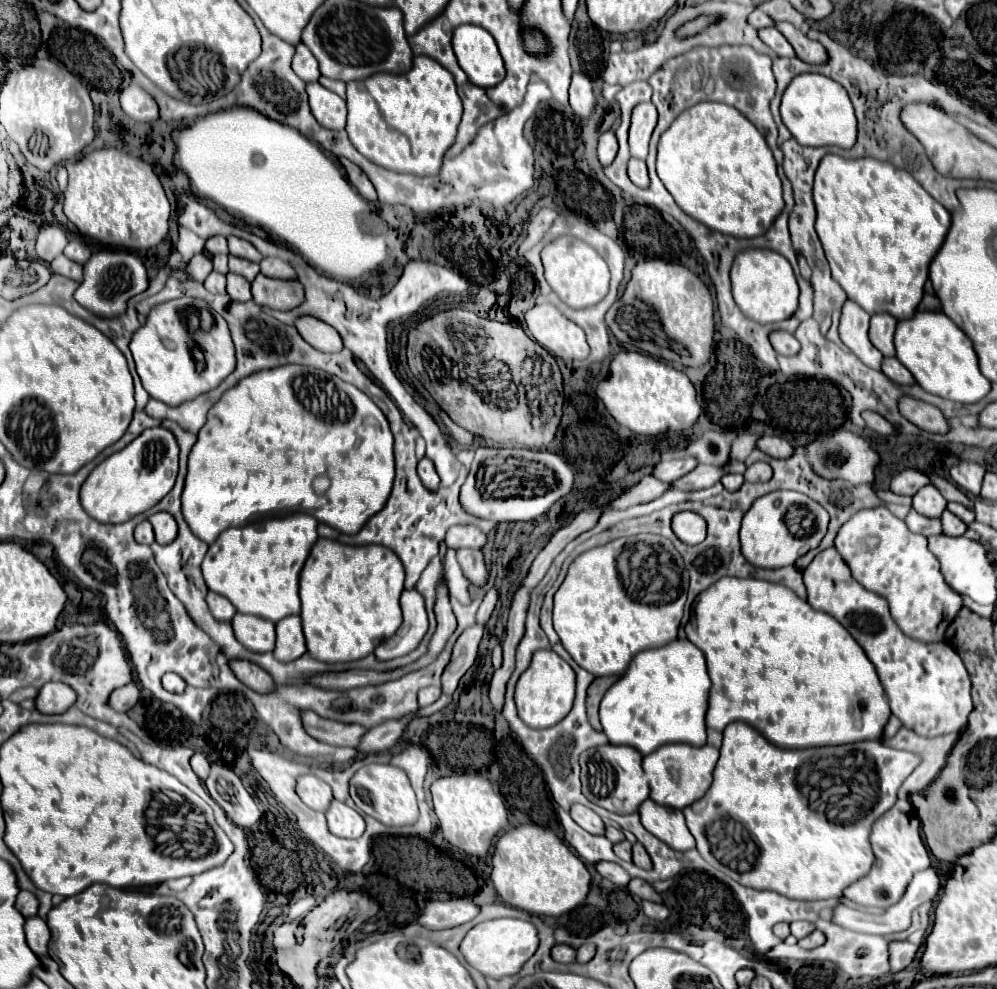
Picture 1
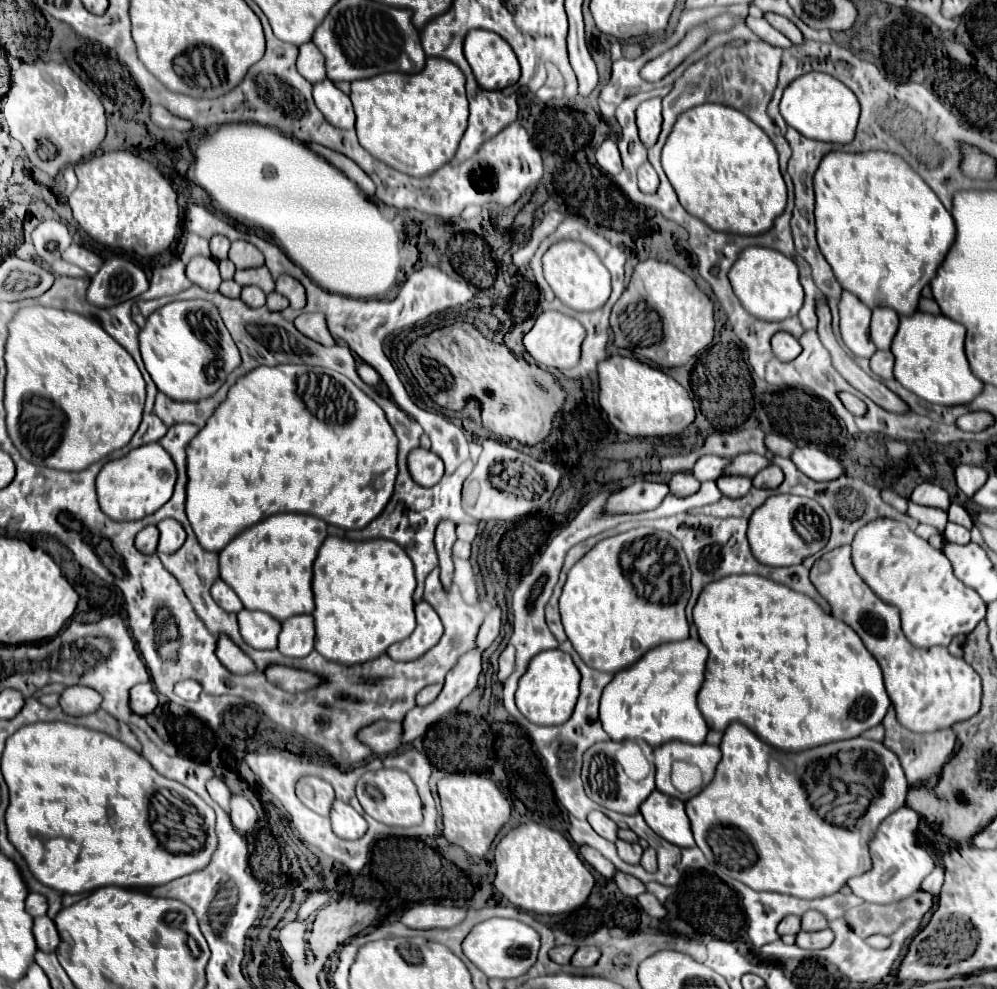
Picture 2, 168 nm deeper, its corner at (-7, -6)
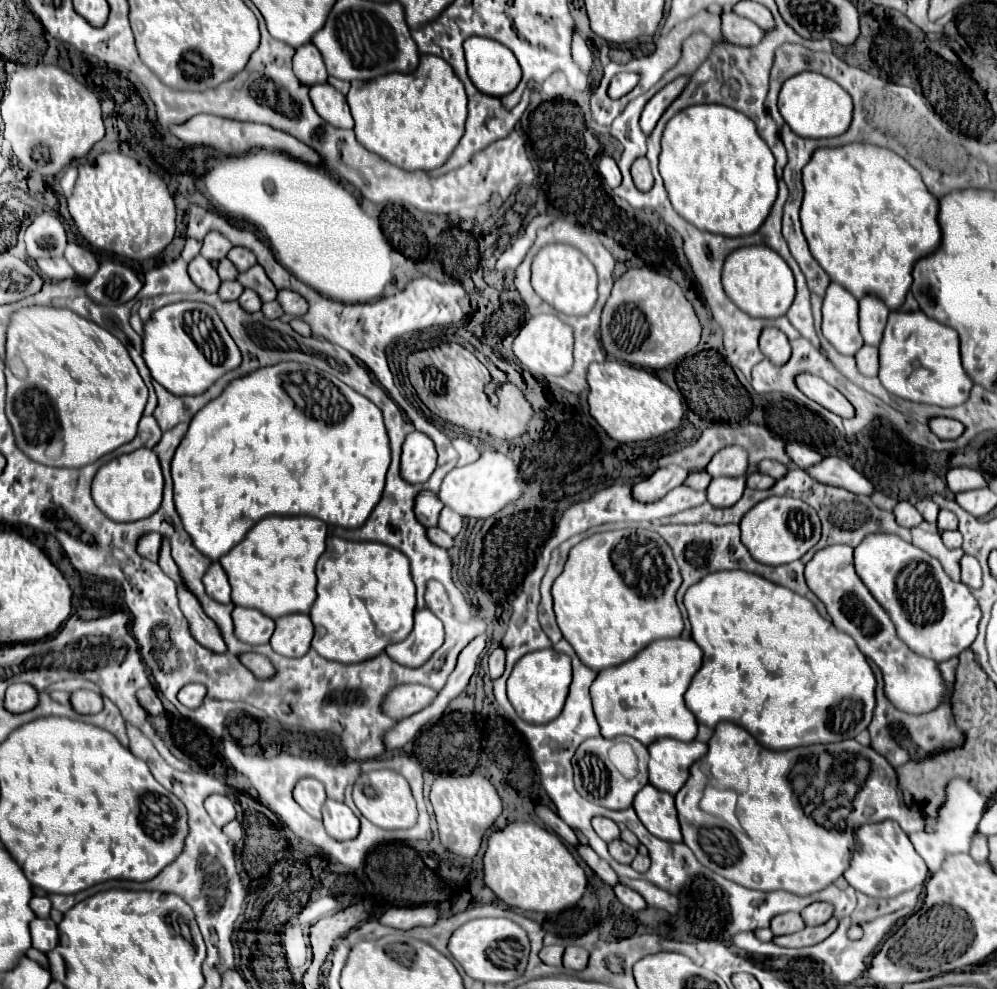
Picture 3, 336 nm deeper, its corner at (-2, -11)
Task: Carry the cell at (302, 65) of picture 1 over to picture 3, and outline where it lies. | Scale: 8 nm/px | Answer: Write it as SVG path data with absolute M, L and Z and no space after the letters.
M304 44L304 46L296 48L294 74L298 76L300 82L304 82L308 86L326 82L328 74L326 74L322 56L320 56L320 52L318 52L318 48L314 44Z

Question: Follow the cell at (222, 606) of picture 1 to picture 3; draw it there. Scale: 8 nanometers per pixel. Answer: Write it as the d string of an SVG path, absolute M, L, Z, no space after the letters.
M212 562L210 564L210 568L206 570L202 582L204 582L206 592L208 592L210 598L214 598L214 600L218 600L222 604L230 602L230 584L228 584L226 572L220 566L220 562Z

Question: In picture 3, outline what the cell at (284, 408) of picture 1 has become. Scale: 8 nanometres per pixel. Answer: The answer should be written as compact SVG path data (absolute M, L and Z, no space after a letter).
M280 362L274 366L258 368L242 378L232 380L218 398L210 400L190 422L190 428L186 436L182 438L174 460L172 460L172 480L174 480L174 502L176 510L180 514L180 520L184 524L184 530L190 534L194 546L208 556L210 560L218 560L222 554L230 552L246 532L264 516L314 516L318 518L324 510L324 522L330 526L342 526L342 528L360 528L366 522L366 516L370 516L372 508L378 504L384 488L386 470L390 466L390 446L388 446L388 434L382 422L382 412L378 406L374 406L366 396L358 394L356 390L350 390L342 380L338 380L332 374L320 372L314 366L298 364L298 362Z

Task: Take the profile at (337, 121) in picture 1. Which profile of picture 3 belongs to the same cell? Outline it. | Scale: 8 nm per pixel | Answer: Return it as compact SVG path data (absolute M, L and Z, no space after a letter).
M314 84L310 88L310 98L316 108L316 112L326 118L336 128L352 128L354 120L350 114L350 106L346 102L346 96L338 92L330 84Z

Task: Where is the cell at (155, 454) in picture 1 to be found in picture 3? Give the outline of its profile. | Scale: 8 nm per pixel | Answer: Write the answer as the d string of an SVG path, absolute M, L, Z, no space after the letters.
M138 448L130 454L122 454L104 464L92 482L92 498L96 506L116 522L134 522L152 516L162 504L164 478L158 456L150 448Z

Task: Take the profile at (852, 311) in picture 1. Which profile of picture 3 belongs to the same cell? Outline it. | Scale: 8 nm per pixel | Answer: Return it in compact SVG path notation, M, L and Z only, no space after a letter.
M830 282L822 302L822 334L842 354L854 356L864 340L858 330L858 300Z

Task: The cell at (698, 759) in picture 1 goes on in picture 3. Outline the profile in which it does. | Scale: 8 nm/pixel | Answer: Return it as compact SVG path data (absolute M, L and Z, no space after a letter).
M658 738L654 744L648 746L650 784L658 790L676 794L688 778L690 764L702 758L706 754L706 748L708 746L698 740L680 742L674 738Z

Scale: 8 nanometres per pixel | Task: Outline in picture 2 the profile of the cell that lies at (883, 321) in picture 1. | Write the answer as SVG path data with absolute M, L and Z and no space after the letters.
M877 307L871 317L871 339L881 351L889 351L899 327L899 315L887 307Z

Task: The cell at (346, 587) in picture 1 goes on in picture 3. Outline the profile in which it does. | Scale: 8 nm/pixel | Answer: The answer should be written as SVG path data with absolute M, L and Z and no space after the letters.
M330 536L316 576L318 598L310 608L310 618L316 628L312 648L320 656L344 664L362 662L410 634L416 586L408 558L400 550L380 542L350 542Z

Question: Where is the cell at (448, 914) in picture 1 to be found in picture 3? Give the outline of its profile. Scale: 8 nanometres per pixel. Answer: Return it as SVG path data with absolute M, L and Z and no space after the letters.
M424 904L424 906L390 906L380 918L380 924L398 928L398 930L408 930L414 926L430 926L434 920L438 920L438 912L434 906Z

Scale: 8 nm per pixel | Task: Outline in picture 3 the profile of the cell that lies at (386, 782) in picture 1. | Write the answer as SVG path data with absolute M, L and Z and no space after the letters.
M374 770L358 776L358 780L354 782L354 804L362 812L362 816L384 830L412 828L418 818L416 800L410 792L410 786L406 784L406 780L402 780L402 776L398 776L398 772L390 770Z

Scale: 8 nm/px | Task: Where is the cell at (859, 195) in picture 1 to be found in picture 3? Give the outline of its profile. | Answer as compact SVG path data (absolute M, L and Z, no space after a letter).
M854 142L840 148L818 148L802 170L802 184L804 200L800 206L800 222L812 256L830 280L844 286L854 298L866 294L878 296L890 310L896 310L910 290L914 262L932 254L942 240L936 220L938 198L928 192L920 172L888 148Z

